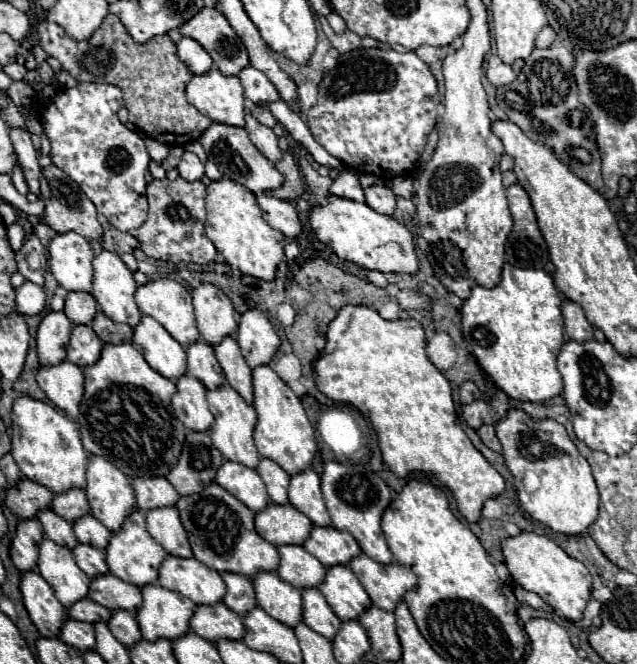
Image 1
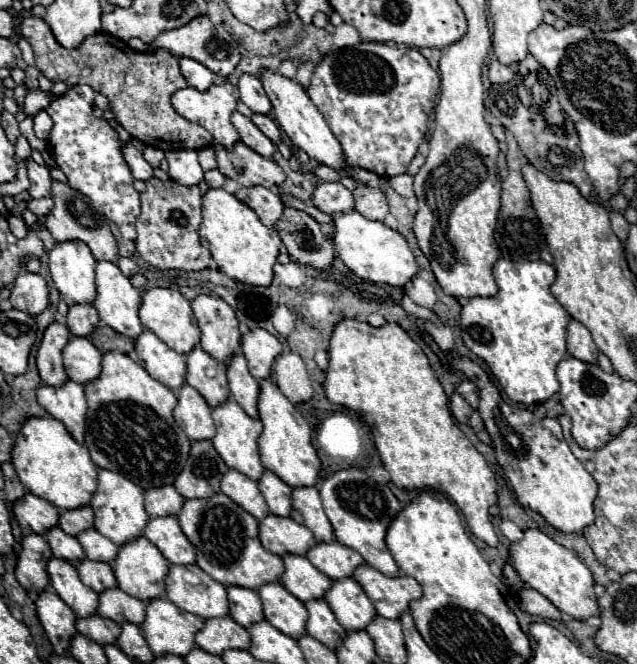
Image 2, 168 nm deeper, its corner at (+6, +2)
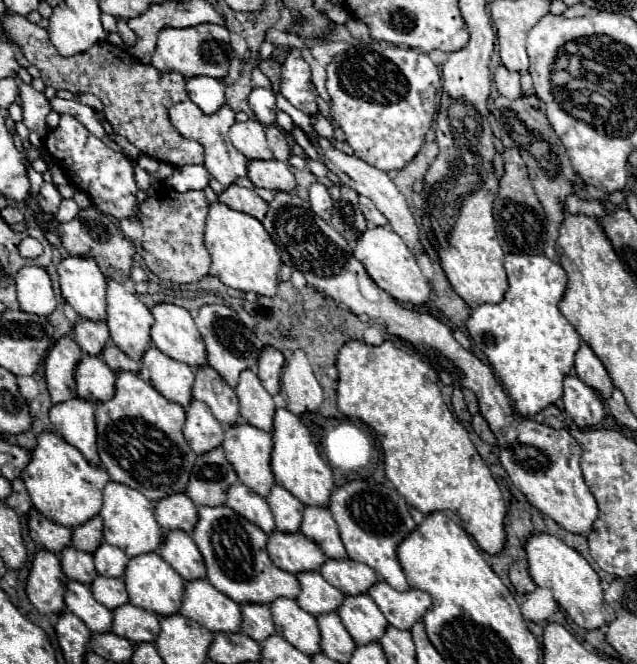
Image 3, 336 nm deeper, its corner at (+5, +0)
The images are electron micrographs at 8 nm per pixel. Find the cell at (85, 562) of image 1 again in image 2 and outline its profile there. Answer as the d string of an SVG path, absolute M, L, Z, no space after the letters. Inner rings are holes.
M82 559L78 561L78 573L84 585L92 587L96 593L116 587L116 577L112 573L112 565L104 561L92 561L92 559Z

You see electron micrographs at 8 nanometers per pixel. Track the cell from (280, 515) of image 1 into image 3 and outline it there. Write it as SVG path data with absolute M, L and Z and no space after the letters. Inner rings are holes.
M271 533L267 541L267 553L273 565L293 575L297 575L297 571L319 571L321 563L327 559L317 543L301 533Z

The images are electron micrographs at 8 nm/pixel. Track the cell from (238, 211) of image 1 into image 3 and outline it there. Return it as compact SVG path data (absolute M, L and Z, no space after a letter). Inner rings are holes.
M223 203L209 205L205 247L211 255L211 275L219 277L227 287L267 297L273 297L277 293L277 283L279 283L277 275L281 269L281 259L277 255L277 247L271 241L269 233L255 217L241 211L233 211Z

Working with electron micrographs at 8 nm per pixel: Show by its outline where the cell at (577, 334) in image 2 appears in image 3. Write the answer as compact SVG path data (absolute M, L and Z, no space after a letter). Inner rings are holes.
M581 345L581 349L577 351L575 355L575 371L577 371L577 377L593 387L601 399L609 399L611 397L611 391L613 391L613 383L603 367L603 363L597 359L597 355L591 351L589 345Z

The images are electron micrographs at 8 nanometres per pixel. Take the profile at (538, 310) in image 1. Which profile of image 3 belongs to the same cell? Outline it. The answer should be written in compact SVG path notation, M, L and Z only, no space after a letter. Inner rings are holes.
M507 255L505 271L509 277L509 291L505 293L505 299L497 305L485 303L475 307L467 321L467 329L475 345L487 355L497 379L513 399L515 409L523 417L527 417L537 415L563 397L563 379L565 375L573 373L573 359L583 341L559 311L559 301L567 287L567 273L559 263L551 261L545 255Z

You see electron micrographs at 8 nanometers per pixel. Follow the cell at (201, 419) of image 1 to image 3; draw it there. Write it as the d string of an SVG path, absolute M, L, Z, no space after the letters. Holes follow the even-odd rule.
M193 399L187 409L187 423L183 427L183 435L189 447L197 455L203 455L205 451L211 451L213 447L221 445L223 425L211 415L205 403Z

